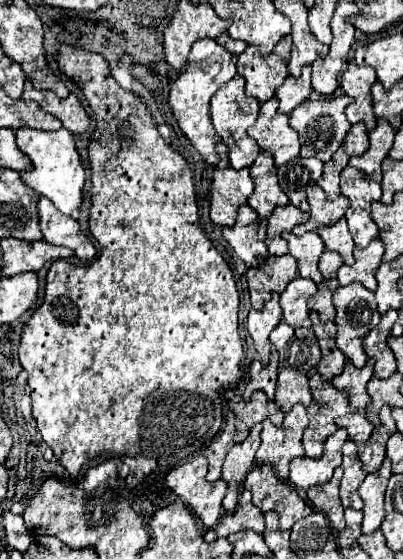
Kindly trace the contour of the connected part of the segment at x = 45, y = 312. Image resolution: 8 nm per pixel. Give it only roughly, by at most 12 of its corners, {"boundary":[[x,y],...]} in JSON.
{"boundary":[[100,53],[88,265],[18,357],[72,479],[206,451],[238,291],[188,161]]}

